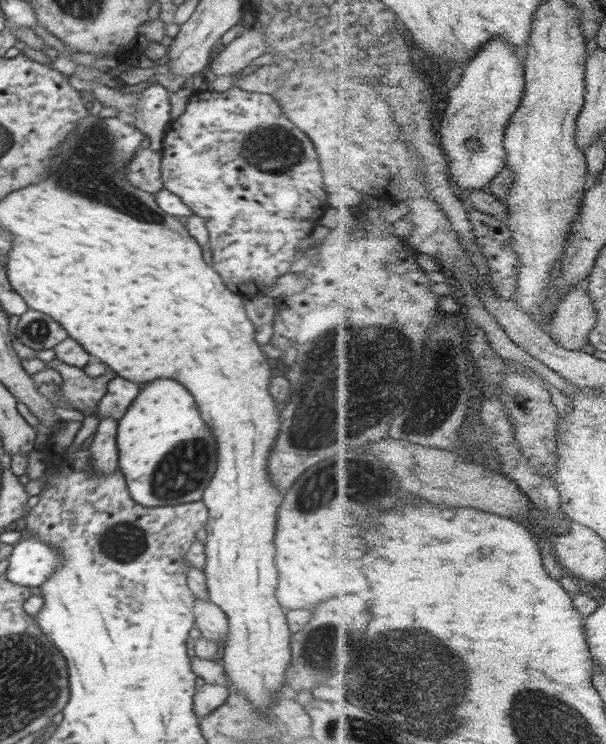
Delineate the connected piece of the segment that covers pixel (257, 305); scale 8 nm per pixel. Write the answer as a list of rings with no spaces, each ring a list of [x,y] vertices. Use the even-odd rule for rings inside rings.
[[[258,294],[252,298],[243,297],[247,316],[255,327],[254,340],[258,345],[269,343],[273,335],[273,318],[278,313],[274,308],[275,300],[265,294]]]

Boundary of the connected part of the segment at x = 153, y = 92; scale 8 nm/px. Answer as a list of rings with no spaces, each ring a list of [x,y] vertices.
[[[158,83],[137,94],[140,112],[132,126],[150,138],[152,151],[162,151],[161,142],[171,123],[169,96],[170,92]]]

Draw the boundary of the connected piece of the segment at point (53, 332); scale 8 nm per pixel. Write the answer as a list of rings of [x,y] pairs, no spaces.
[[[30,309],[20,315],[15,334],[24,346],[36,351],[53,349],[67,339],[66,330],[56,320]]]

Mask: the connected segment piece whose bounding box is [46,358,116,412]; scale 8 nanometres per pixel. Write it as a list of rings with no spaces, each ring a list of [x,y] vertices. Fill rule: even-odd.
[[[57,358],[46,362],[46,367],[57,370],[64,378],[62,384],[62,394],[64,400],[60,400],[60,406],[63,408],[76,409],[80,412],[94,411],[107,394],[108,382],[116,376],[114,372],[106,372],[104,376],[92,377],[84,372],[84,367],[76,367],[76,370],[82,374],[77,379],[74,378],[74,367],[64,364]]]

